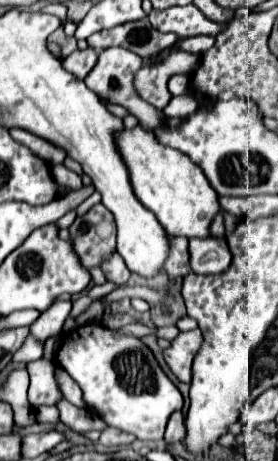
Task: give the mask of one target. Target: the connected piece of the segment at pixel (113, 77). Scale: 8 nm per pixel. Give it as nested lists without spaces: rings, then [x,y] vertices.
[[[108,48],[108,50],[102,50],[102,52],[98,54],[98,62],[96,62],[96,66],[88,72],[88,76],[84,78],[84,82],[86,82],[86,86],[88,86],[90,90],[94,90],[100,98],[104,98],[104,100],[108,100],[108,102],[112,102],[112,104],[120,104],[120,106],[128,108],[128,110],[140,120],[142,126],[146,126],[146,128],[150,128],[150,130],[166,128],[168,124],[166,124],[166,118],[164,118],[162,110],[154,108],[154,106],[148,104],[148,102],[144,102],[144,100],[136,94],[136,90],[134,90],[132,80],[134,80],[134,74],[142,68],[142,64],[144,64],[144,60],[138,58],[136,54],[130,54],[130,50]]]

